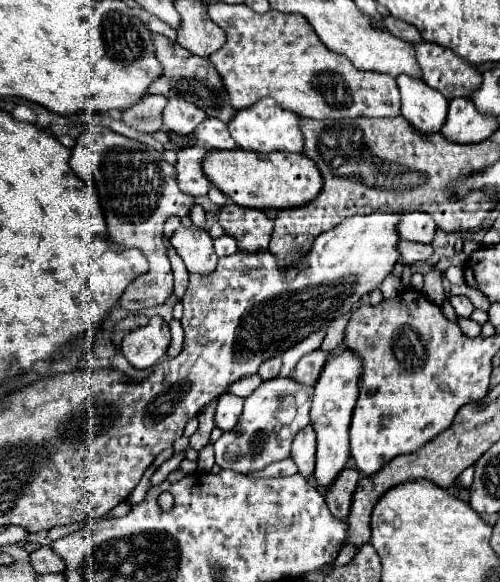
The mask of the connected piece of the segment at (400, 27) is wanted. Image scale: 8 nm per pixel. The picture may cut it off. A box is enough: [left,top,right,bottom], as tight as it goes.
[383,17,423,43]

